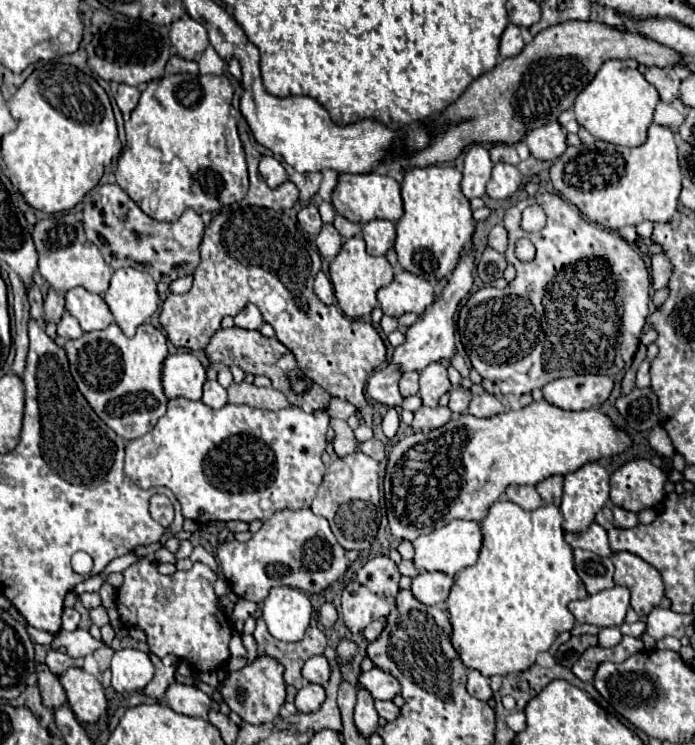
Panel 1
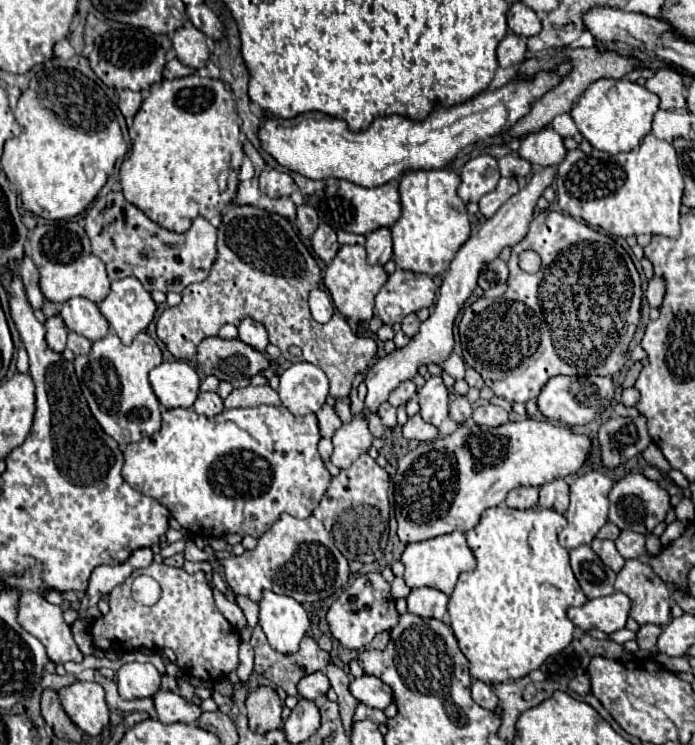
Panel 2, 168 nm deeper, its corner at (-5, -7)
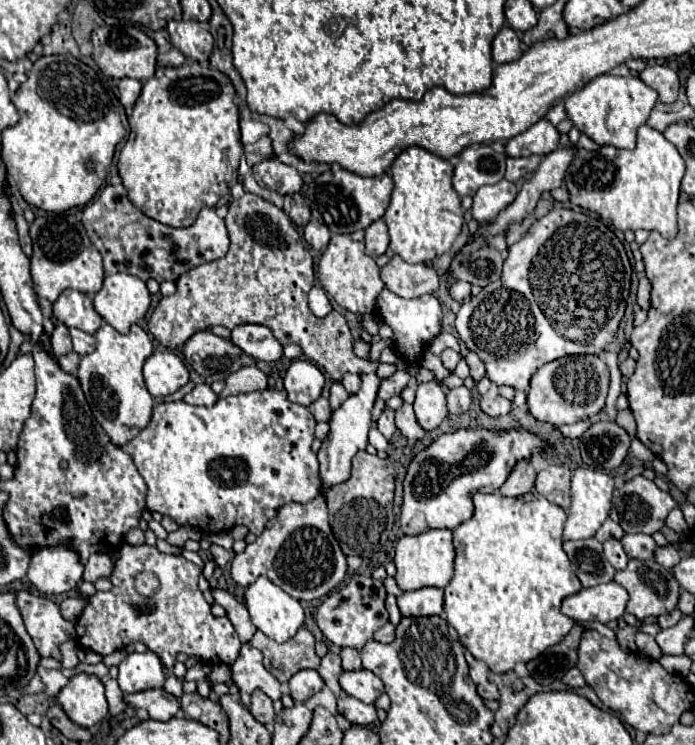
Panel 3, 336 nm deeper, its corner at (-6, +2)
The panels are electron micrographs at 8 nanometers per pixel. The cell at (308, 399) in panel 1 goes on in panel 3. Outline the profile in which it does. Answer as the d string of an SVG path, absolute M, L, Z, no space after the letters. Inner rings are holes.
M198 331L196 335L192 335L184 343L182 353L188 365L202 377L214 373L228 375L242 367L242 351L232 341L220 339L210 331Z

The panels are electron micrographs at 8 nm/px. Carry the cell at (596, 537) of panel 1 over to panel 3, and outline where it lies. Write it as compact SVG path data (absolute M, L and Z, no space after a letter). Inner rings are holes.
M608 539L604 543L604 555L612 563L614 569L624 569L626 563L628 563L628 557L626 557L626 553L622 549L622 543L618 539Z

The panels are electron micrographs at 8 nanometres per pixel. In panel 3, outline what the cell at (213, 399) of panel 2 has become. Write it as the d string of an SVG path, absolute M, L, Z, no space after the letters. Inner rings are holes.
M196 385L190 393L184 395L184 401L188 405L204 405L204 407L212 407L216 403L218 395L214 395L214 391L210 389L210 385Z

